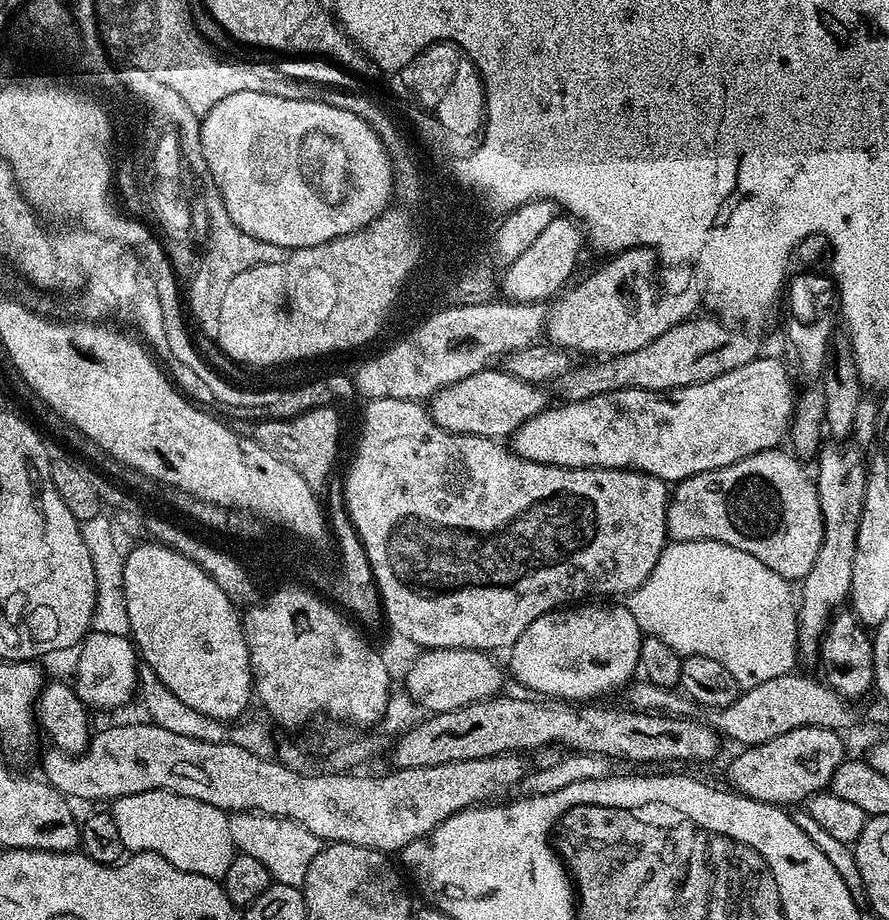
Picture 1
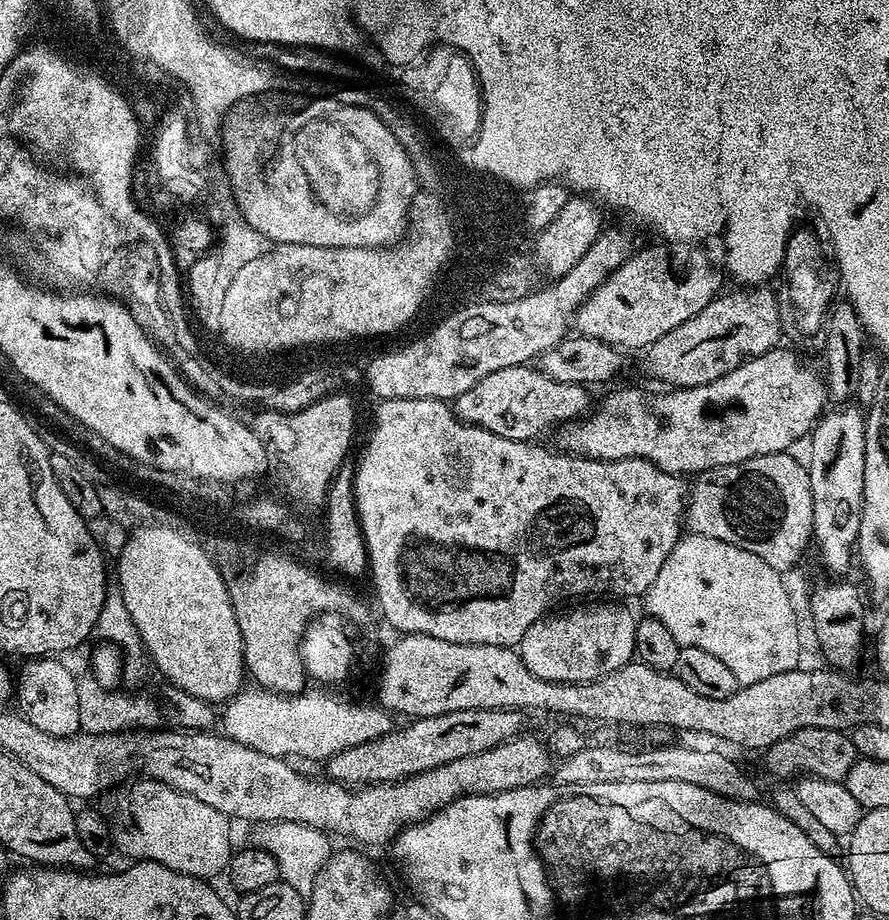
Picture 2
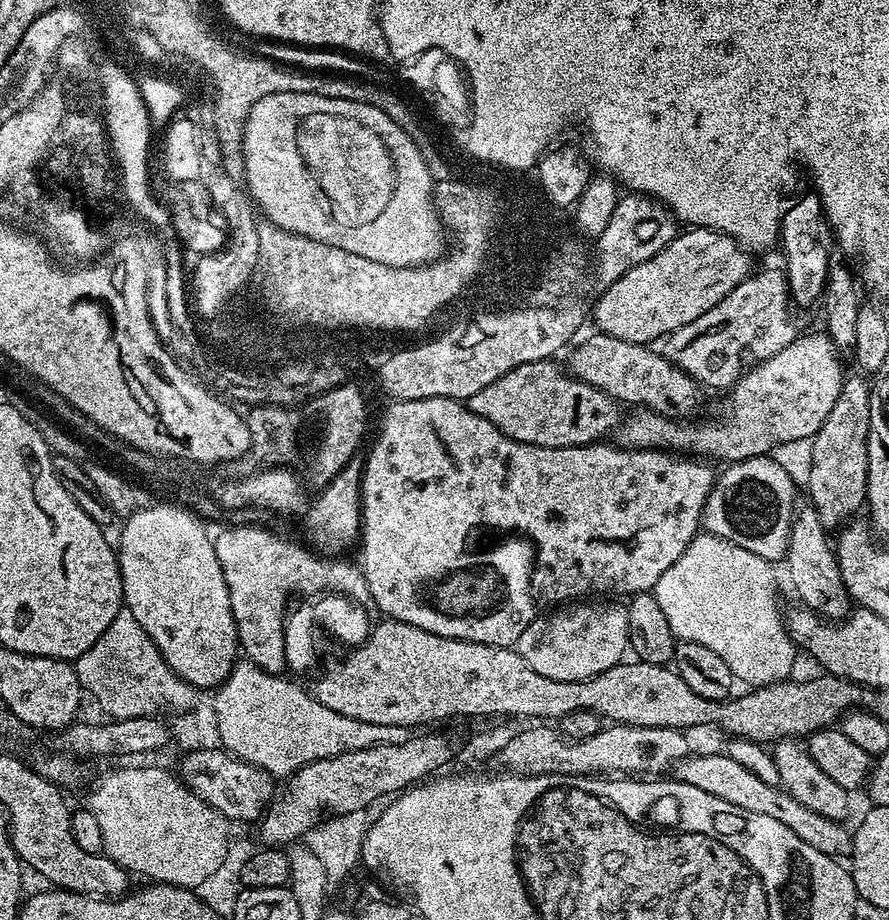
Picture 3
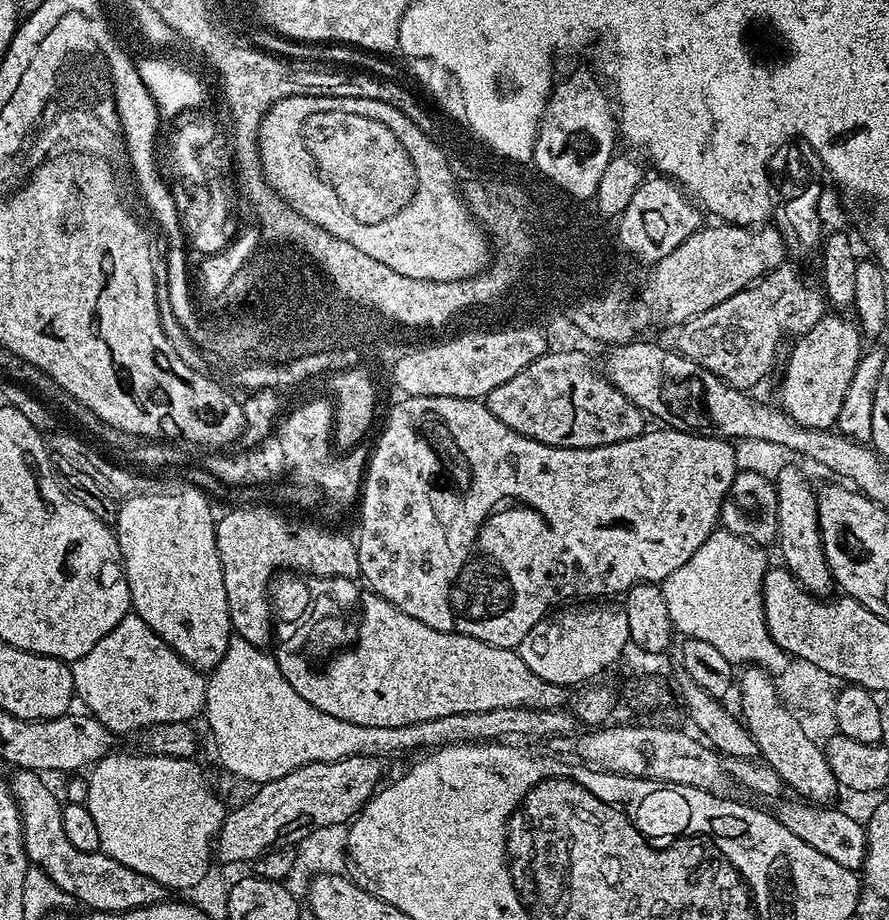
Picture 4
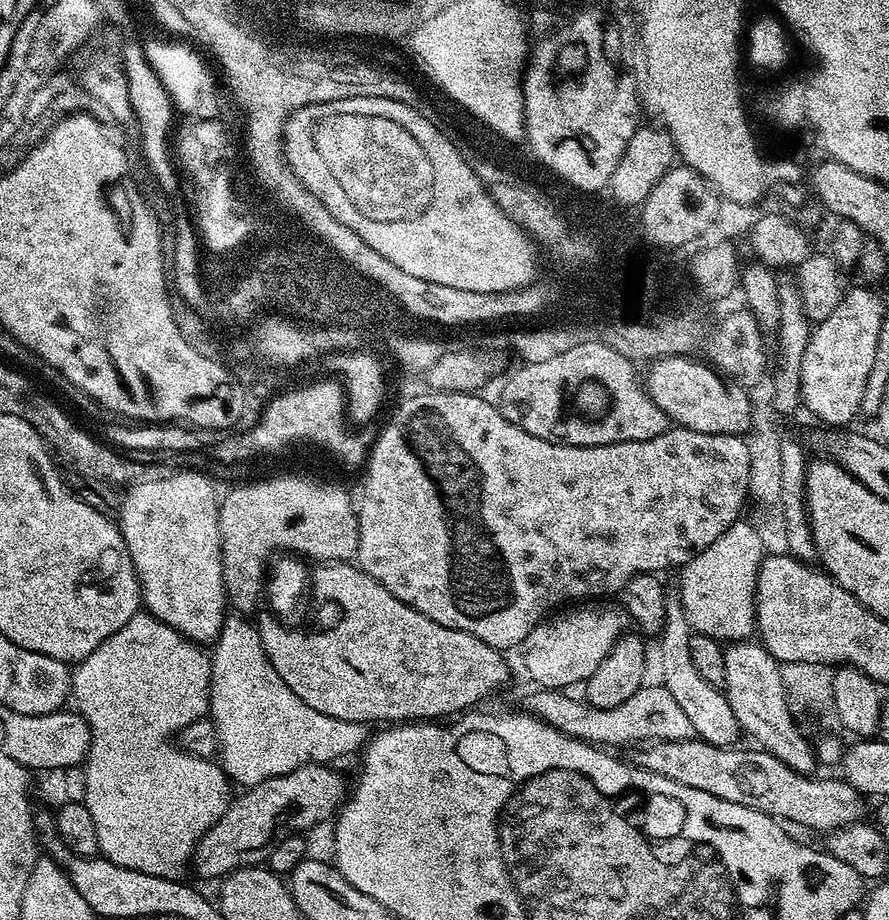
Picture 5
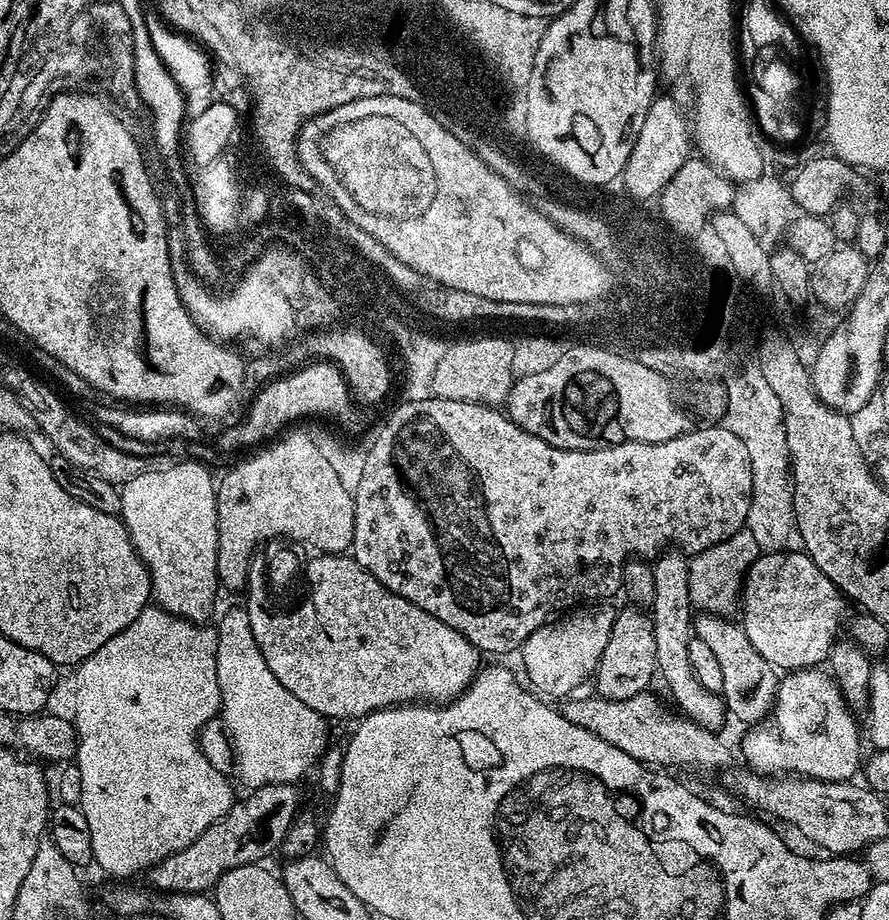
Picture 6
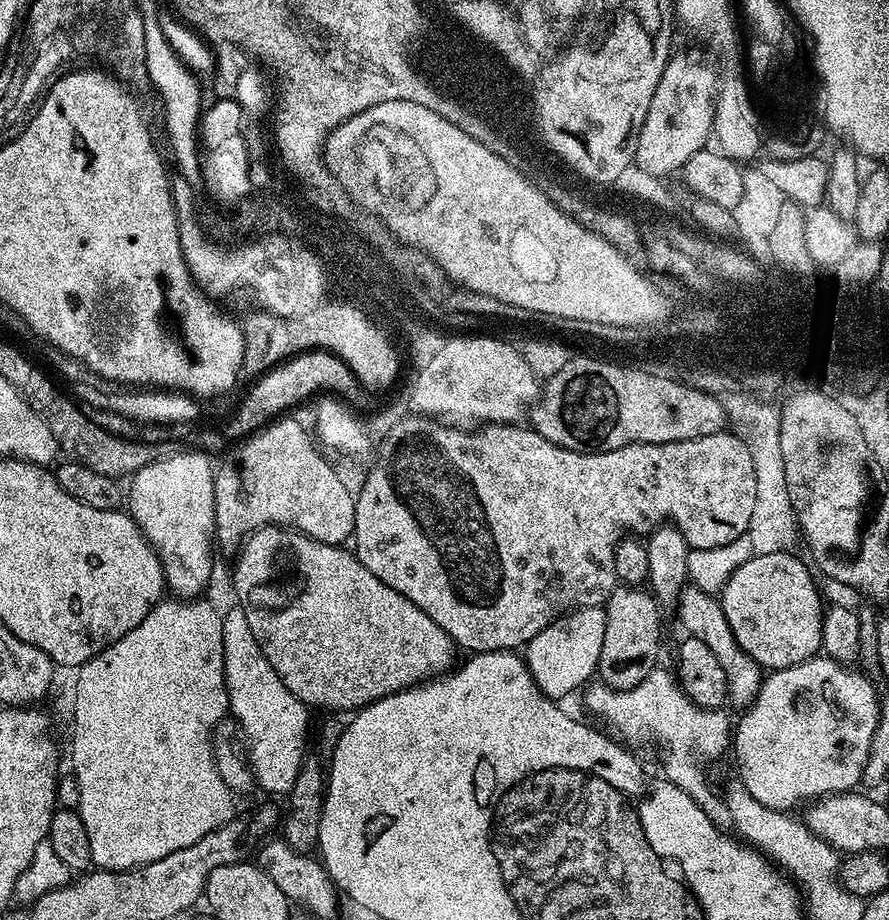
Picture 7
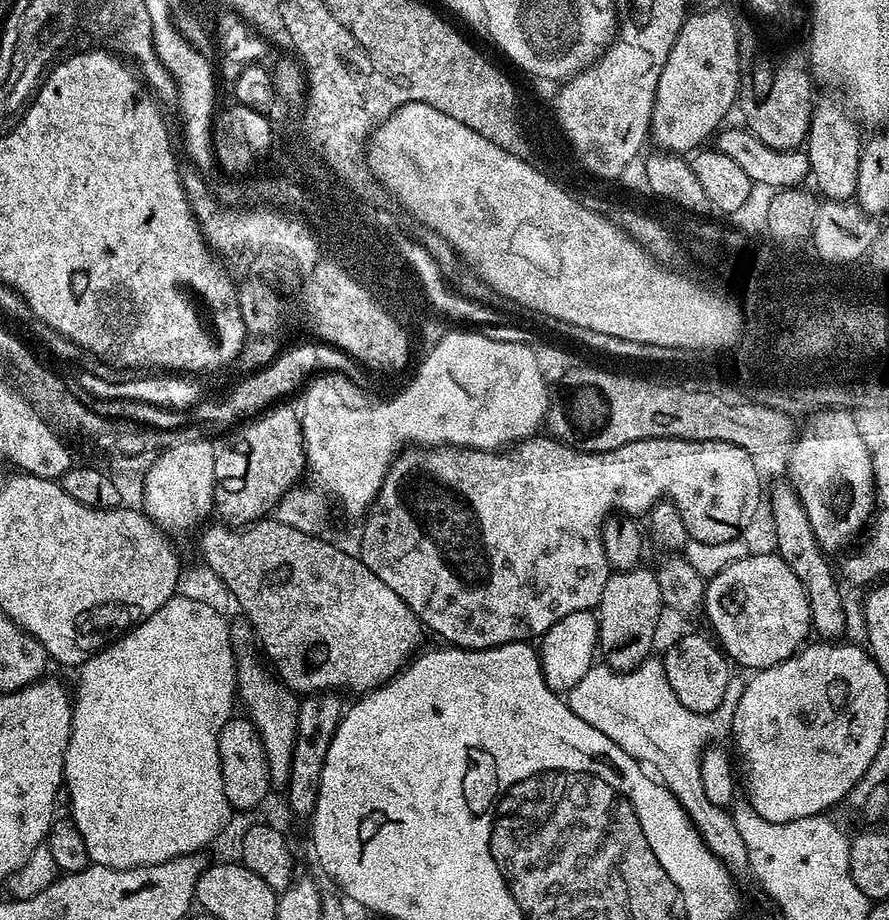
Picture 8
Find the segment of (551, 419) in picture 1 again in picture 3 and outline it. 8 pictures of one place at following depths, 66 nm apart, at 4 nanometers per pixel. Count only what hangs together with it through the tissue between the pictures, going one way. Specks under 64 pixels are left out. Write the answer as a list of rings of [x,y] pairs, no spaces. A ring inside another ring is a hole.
[[[820,332],[797,335],[796,340],[790,342],[790,346],[782,346],[778,354],[766,358],[761,364],[751,365],[732,385],[732,401],[717,414],[716,420],[684,424],[688,422],[641,408],[633,411],[633,416],[623,417],[614,432],[615,443],[622,448],[691,450],[700,456],[708,454],[723,462],[735,462],[765,455],[780,443],[812,439],[822,422],[826,422],[826,414],[834,410],[834,402],[838,402],[838,394],[846,379],[846,371],[840,365],[841,353],[831,337]]]

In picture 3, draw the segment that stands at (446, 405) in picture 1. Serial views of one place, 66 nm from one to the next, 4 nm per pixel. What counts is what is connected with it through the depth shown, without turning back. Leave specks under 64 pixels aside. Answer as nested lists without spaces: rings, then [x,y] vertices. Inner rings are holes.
[[[552,358],[539,360],[502,374],[502,378],[490,382],[490,386],[482,386],[478,394],[466,401],[469,410],[486,418],[486,422],[498,426],[498,430],[502,430],[502,434],[506,434],[511,440],[533,444],[539,448],[583,448],[586,444],[603,441],[607,437],[604,435],[608,431],[609,435],[620,424],[621,405],[602,390],[574,378],[561,365],[560,369],[556,362]]]

